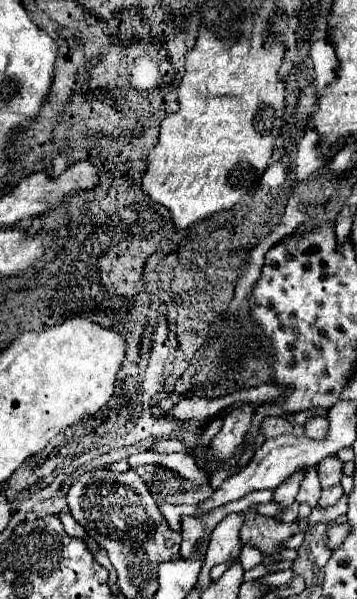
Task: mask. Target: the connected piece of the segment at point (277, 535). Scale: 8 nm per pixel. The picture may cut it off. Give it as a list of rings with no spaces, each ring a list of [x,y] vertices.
[[[253,504],[247,512],[243,512],[243,516],[245,516],[245,524],[239,532],[241,544],[243,546],[251,544],[259,548],[263,554],[263,562],[261,562],[263,566],[279,564],[275,554],[285,550],[283,544],[299,532],[299,520],[285,524],[285,522],[279,522],[277,518],[261,516],[257,512],[257,504]]]

